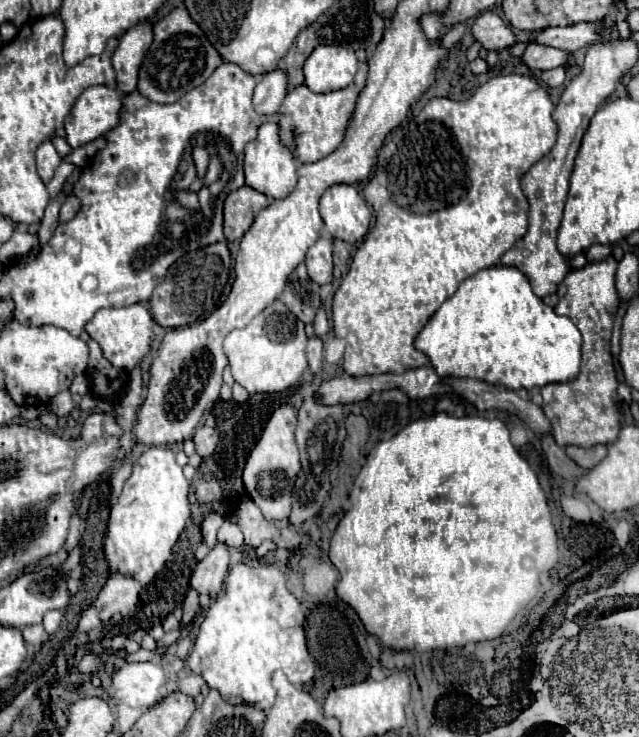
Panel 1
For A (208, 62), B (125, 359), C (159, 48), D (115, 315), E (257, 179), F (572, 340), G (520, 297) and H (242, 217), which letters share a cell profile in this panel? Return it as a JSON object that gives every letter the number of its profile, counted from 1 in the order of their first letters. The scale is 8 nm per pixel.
{"A":1,"B":2,"C":1,"D":2,"E":3,"F":4,"G":4,"H":5}

